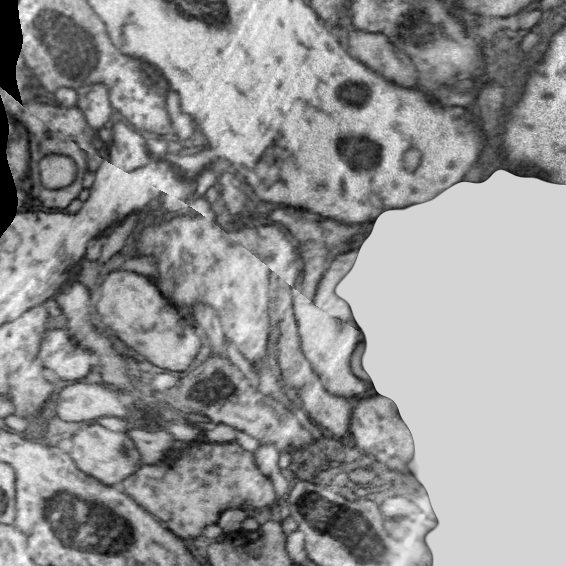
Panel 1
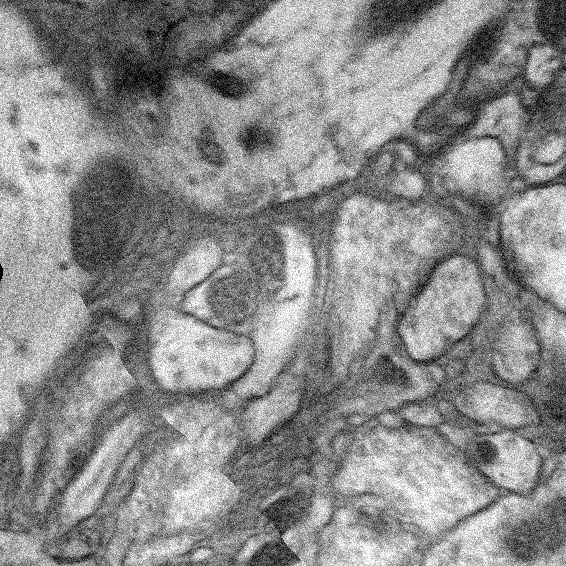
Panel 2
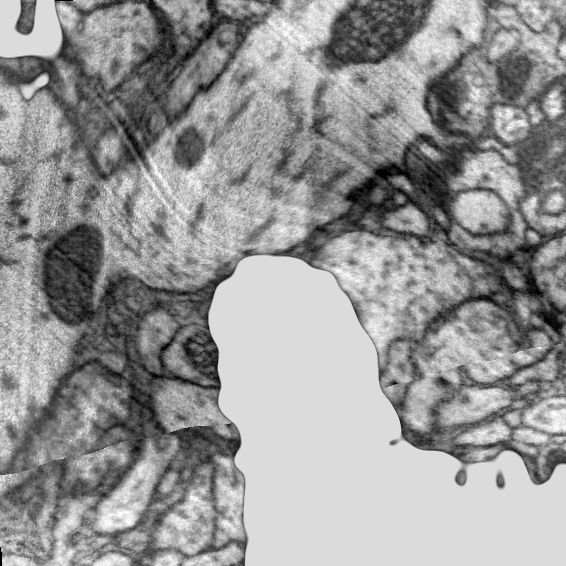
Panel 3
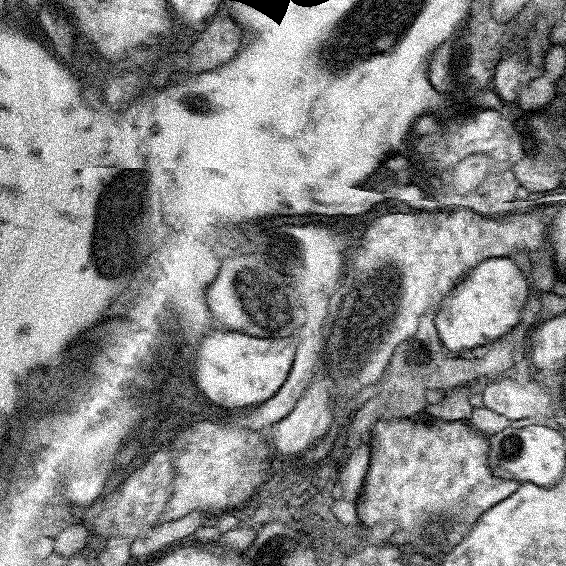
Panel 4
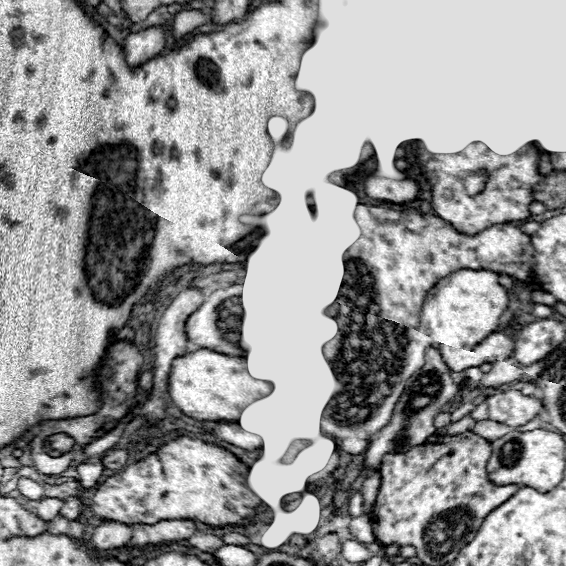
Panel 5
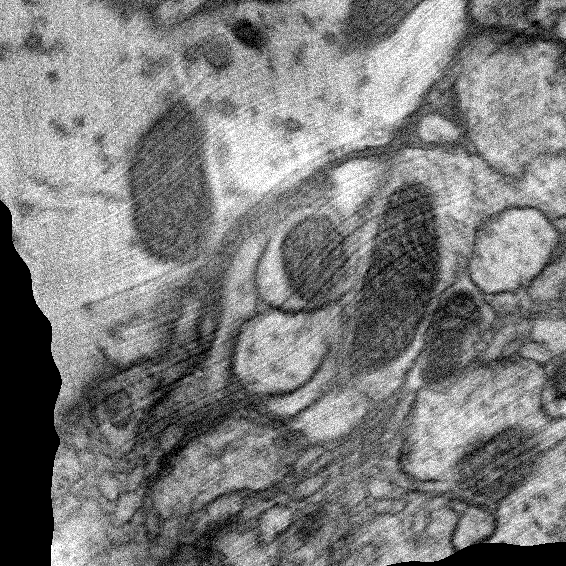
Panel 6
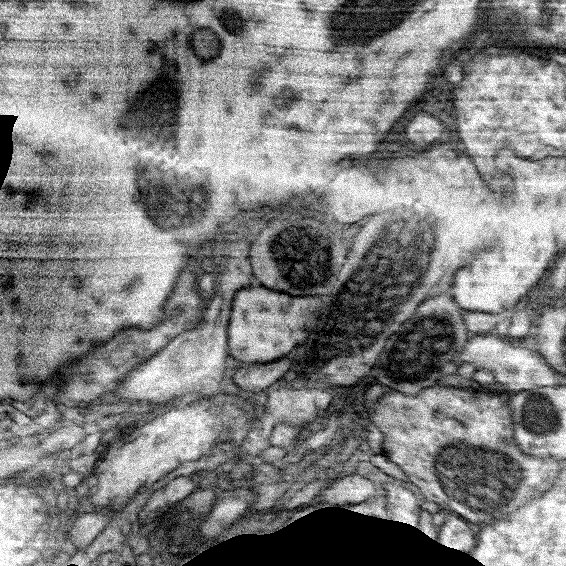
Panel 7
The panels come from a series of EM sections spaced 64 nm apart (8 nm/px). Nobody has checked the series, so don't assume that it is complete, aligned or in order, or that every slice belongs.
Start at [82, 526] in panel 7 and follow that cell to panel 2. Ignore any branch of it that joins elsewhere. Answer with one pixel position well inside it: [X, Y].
[117, 548]

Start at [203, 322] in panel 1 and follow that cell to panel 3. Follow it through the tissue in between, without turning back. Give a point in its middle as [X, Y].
[437, 386]

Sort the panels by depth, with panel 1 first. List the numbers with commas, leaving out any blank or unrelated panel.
1, 2, 3, 4, 5, 6, 7

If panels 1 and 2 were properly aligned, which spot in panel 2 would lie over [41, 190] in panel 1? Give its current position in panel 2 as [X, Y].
[562, 163]

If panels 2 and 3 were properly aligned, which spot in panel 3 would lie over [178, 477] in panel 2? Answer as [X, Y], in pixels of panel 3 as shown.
[230, 484]

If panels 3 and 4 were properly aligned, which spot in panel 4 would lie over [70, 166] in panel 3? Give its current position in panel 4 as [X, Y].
[79, 118]

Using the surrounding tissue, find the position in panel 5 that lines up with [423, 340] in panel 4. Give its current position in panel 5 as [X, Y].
[431, 372]

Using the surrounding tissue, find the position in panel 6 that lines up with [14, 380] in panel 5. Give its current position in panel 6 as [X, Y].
[66, 313]

